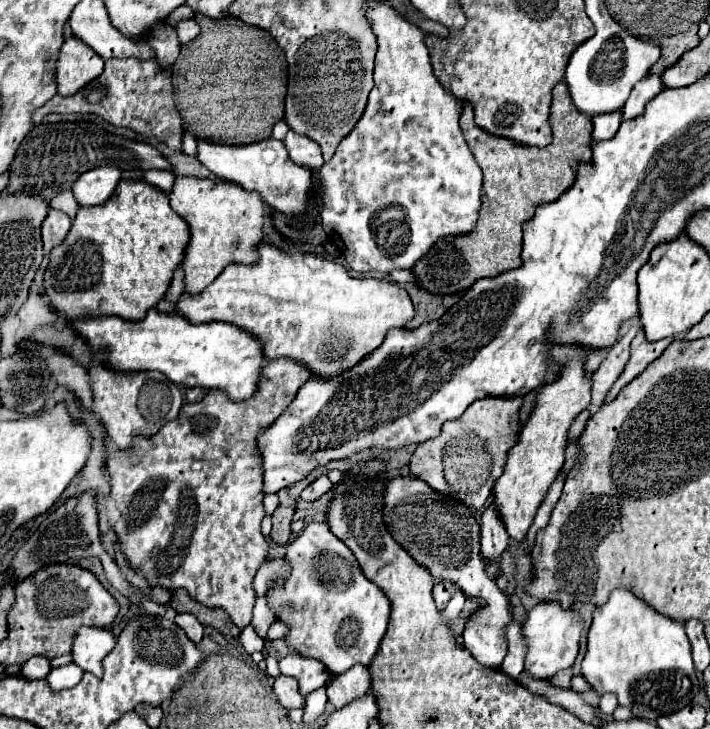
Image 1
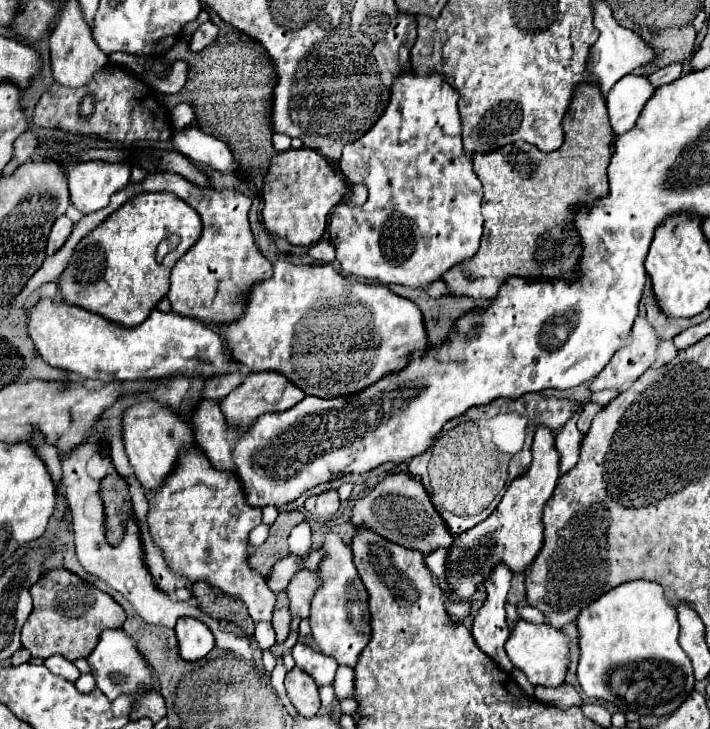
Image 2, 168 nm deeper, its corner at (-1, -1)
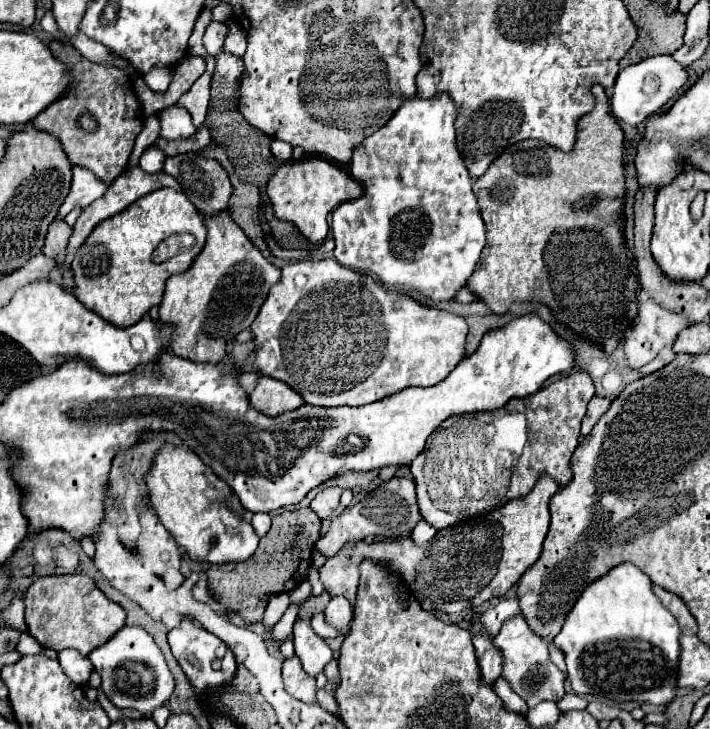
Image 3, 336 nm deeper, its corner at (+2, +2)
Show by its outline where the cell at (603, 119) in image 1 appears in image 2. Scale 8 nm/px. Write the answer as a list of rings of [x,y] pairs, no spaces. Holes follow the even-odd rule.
[[[625,75],[615,83],[615,87],[607,93],[607,111],[611,121],[613,135],[627,133],[633,129],[645,101],[653,95],[651,83],[647,83],[647,77],[639,75]]]

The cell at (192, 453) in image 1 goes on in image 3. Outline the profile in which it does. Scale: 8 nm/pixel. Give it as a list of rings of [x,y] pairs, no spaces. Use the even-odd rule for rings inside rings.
[[[262,376],[254,392],[250,394],[250,404],[266,416],[280,416],[284,412],[300,408],[304,400],[288,384]]]

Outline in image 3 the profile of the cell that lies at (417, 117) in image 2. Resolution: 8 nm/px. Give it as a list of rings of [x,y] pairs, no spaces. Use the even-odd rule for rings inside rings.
[[[442,94],[442,96],[434,98],[434,100],[422,100],[422,98],[406,100],[384,128],[380,128],[376,134],[366,138],[356,148],[356,152],[352,156],[350,172],[362,184],[364,194],[360,198],[356,198],[356,200],[340,204],[332,212],[332,236],[334,236],[334,242],[336,242],[334,256],[336,256],[336,260],[342,266],[348,266],[348,268],[358,270],[358,272],[370,272],[386,286],[408,286],[408,288],[414,288],[414,290],[418,290],[420,294],[424,294],[432,302],[450,302],[450,300],[456,298],[458,290],[468,284],[468,278],[472,276],[472,272],[474,272],[474,268],[476,268],[476,264],[480,260],[482,248],[486,244],[486,230],[484,230],[484,224],[482,224],[482,218],[480,218],[480,212],[478,212],[476,196],[472,192],[472,178],[468,176],[468,172],[464,168],[464,162],[460,158],[460,152],[456,148],[454,120],[456,120],[456,106],[452,104],[452,100],[446,94]]]

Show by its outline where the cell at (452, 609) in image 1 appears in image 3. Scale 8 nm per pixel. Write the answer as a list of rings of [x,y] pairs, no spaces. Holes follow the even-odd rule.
[[[420,518],[418,524],[414,526],[410,538],[412,538],[416,544],[428,544],[428,540],[432,540],[434,534],[436,534],[436,528],[432,528],[424,518]]]

